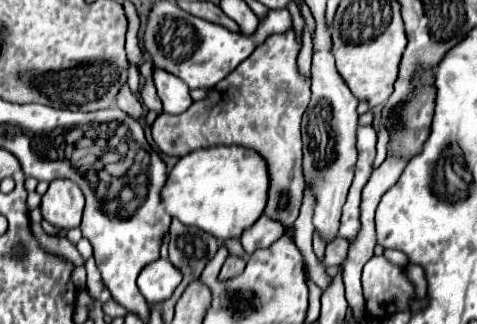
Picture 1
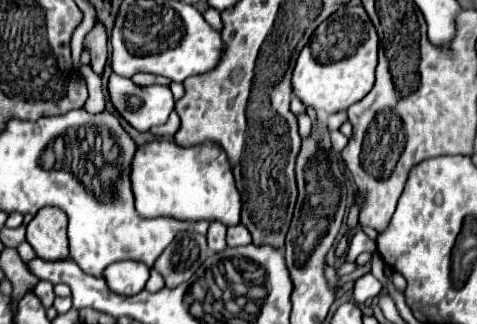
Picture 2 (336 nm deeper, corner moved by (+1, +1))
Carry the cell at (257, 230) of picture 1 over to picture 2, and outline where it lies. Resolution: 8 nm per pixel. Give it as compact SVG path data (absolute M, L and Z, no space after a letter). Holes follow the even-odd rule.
M235 225L235 227L227 227L227 245L229 247L239 247L239 245L249 245L251 243L251 235L243 225Z

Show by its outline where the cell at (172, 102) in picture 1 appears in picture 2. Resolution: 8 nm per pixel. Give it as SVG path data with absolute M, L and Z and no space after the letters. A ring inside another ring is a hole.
M115 73L109 75L107 91L113 107L137 131L149 131L155 125L163 125L175 105L169 87L139 87L131 79Z

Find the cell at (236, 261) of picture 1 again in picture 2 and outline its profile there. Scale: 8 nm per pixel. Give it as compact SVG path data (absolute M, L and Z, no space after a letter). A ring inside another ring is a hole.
M211 221L209 223L209 231L207 231L207 243L211 251L223 251L227 247L225 243L225 225L221 225L219 221Z

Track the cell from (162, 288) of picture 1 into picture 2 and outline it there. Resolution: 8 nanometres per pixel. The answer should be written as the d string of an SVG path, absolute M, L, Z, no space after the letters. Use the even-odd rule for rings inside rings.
M117 261L105 269L103 279L117 295L137 295L149 279L149 267L139 261Z

